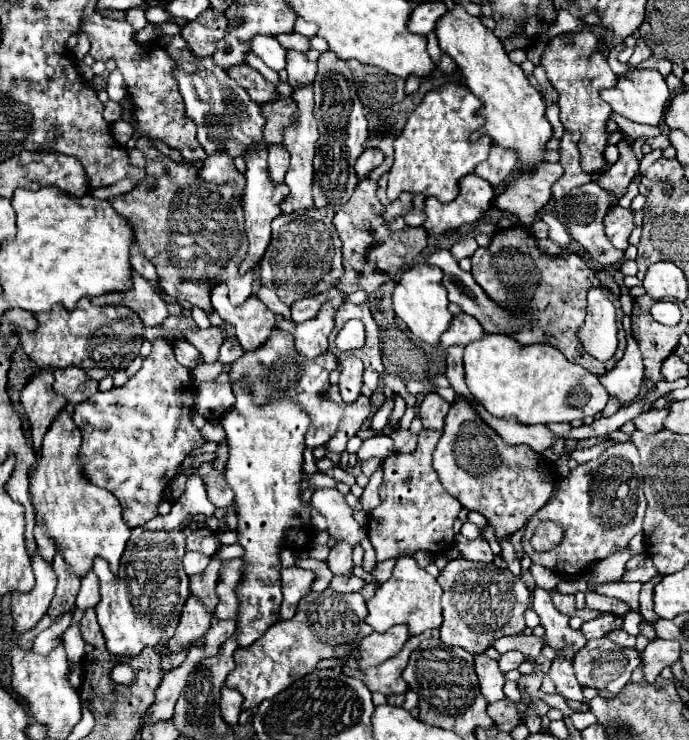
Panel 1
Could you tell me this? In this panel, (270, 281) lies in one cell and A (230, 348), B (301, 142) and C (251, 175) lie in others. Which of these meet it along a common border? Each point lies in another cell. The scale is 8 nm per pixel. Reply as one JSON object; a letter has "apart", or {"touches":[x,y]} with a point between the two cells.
{"A":"apart","B":{"touches":[297,212]},"C":{"touches":[270,240]}}

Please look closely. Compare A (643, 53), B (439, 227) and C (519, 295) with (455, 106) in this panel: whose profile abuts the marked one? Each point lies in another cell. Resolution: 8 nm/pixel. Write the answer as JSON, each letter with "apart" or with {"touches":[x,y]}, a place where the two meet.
{"A":"apart","B":{"touches":[456,196]},"C":"apart"}

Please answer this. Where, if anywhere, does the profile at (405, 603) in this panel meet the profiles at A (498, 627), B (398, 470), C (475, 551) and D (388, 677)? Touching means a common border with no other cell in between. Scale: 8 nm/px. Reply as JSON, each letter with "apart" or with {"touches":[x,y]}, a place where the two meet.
{"A":{"touches":[441,603]},"B":{"touches":[404,554]},"C":"apart","D":{"touches":[422,632]}}

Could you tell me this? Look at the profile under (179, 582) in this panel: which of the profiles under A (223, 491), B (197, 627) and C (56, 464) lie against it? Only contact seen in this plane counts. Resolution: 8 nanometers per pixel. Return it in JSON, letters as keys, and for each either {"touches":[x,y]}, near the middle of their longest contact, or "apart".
{"A":{"touches":[206,486]},"B":{"touches":[179,619]},"C":{"touches":[107,564]}}

